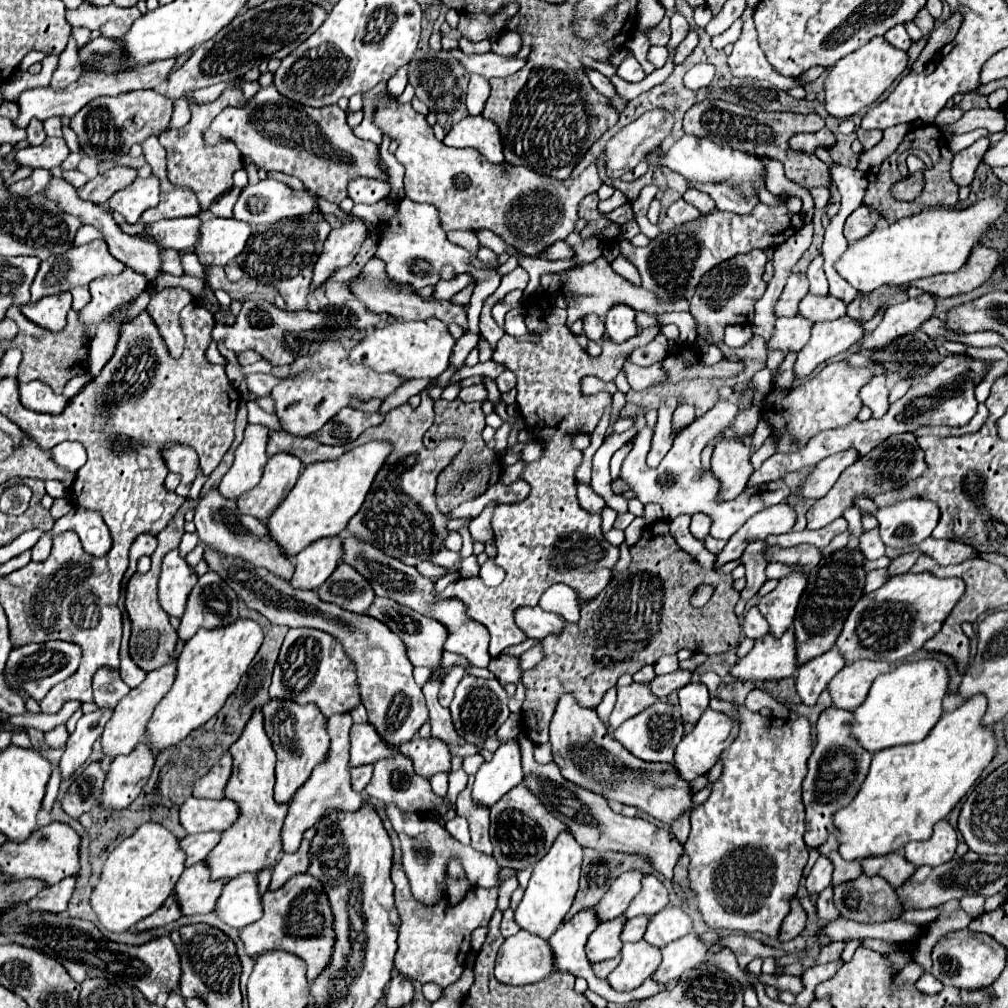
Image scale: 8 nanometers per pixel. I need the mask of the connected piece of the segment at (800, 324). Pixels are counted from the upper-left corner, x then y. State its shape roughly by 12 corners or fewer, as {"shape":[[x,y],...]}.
{"shape":[[801,315],[775,321],[769,347],[801,351],[813,323]]}

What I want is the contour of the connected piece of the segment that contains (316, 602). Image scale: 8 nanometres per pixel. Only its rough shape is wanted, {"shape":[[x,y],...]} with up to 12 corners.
{"shape":[[205,549],[251,609],[315,627],[353,659],[369,723],[389,745],[429,719],[405,643],[385,623]]}

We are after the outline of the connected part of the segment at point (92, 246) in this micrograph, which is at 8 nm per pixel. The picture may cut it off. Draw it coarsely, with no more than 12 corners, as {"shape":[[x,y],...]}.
{"shape":[[101,239],[41,263],[31,301],[119,275]]}

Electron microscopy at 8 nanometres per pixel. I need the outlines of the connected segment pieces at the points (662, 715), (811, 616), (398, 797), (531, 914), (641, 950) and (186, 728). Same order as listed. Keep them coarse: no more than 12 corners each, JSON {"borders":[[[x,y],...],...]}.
{"borders":[[[667,701],[613,737],[643,761],[673,763],[683,721]],[[859,549],[809,571],[793,631],[799,665],[833,647],[861,599]],[[405,755],[375,763],[365,793],[401,811],[433,815],[453,807],[467,785],[451,771],[445,797],[413,771]],[[561,831],[515,921],[549,939],[579,889],[581,845]],[[643,939],[625,943],[621,963],[607,981],[631,991],[659,965],[661,949]],[[239,617],[197,631],[147,725],[155,753],[209,721],[263,643]]]}

